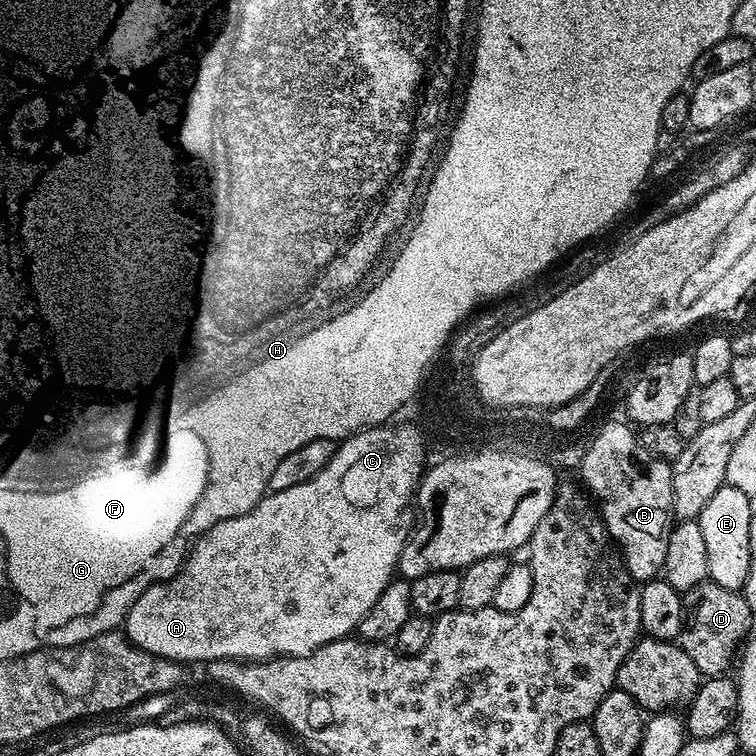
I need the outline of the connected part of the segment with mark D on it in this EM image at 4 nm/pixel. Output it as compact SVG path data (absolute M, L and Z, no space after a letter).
M708 582L699 589L698 595L700 601L693 612L691 609L678 643L686 650L686 654L690 654L690 662L698 666L701 677L723 676L729 671L728 667L731 664L733 667L743 640L749 635L748 627L754 620L754 614L746 602L743 591L726 590L722 586Z

